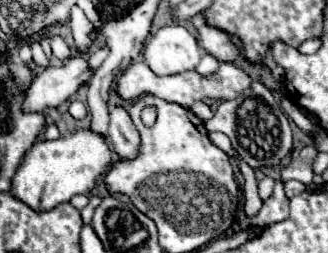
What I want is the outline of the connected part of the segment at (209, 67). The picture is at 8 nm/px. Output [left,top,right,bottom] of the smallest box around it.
[196,54,220,74]

